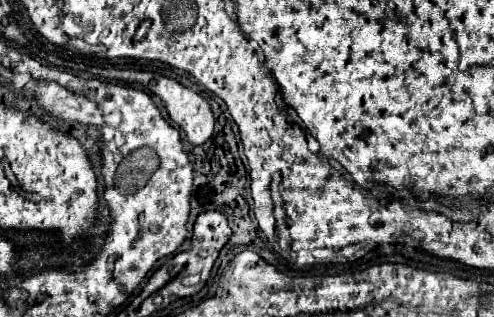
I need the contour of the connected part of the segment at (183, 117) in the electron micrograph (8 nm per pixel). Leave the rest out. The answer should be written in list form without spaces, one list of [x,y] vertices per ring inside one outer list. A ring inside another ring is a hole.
[[[124,70],[124,80],[126,80],[126,82],[136,82],[136,84],[138,84],[138,80],[150,80],[150,82],[148,82],[148,90],[150,90],[152,94],[156,94],[156,96],[166,104],[166,110],[168,110],[170,118],[186,132],[186,138],[188,138],[190,144],[200,146],[200,144],[204,144],[204,142],[212,136],[212,132],[214,132],[214,122],[216,122],[216,120],[214,120],[214,114],[212,114],[212,110],[210,110],[210,104],[208,104],[200,94],[196,94],[196,92],[184,88],[182,84],[178,84],[178,82],[172,80],[172,78],[166,78],[166,76],[160,76],[160,74],[152,74],[152,72]]]

